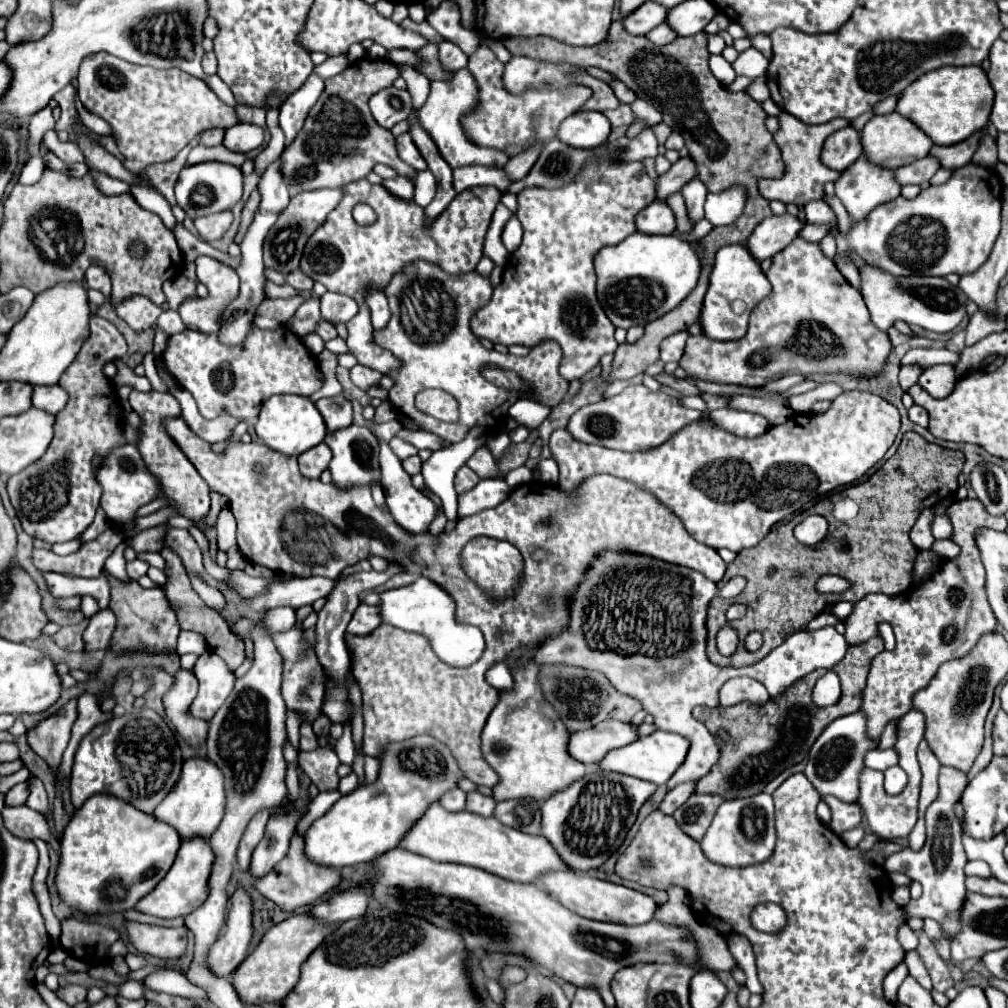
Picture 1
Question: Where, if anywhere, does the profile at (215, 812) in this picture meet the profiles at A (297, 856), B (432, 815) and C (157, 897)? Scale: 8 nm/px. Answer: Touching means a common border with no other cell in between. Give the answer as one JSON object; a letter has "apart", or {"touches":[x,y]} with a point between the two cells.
{"A":"apart","B":"apart","C":{"touches":[195,837]}}

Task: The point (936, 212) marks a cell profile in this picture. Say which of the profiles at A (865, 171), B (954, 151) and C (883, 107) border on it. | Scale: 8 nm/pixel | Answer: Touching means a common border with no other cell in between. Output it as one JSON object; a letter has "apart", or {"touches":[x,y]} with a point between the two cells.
{"A":{"touches":[876,207]},"B":{"touches":[961,165]},"C":"apart"}

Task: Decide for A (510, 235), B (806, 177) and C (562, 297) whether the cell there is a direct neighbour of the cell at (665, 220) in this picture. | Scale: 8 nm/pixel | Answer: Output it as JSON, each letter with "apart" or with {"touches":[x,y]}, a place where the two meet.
{"A":"apart","B":"apart","C":{"touches":[638,212]}}

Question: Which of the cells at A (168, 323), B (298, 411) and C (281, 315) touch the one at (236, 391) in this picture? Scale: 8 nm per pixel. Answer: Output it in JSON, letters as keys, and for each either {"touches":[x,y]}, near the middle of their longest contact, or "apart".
{"A":{"touches":[177,333]},"B":{"touches":[277,394]},"C":{"touches":[268,328]}}

